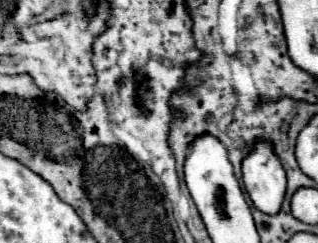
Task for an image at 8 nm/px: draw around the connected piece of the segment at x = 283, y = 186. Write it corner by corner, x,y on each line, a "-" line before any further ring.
257,143
245,157
243,185
259,211
267,215
281,211
287,193
287,175
269,143

